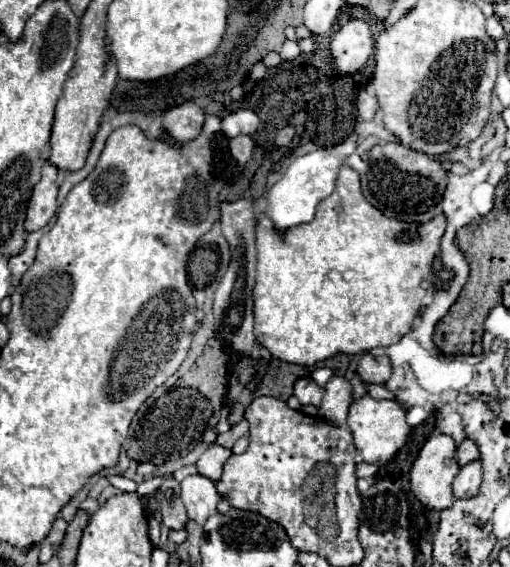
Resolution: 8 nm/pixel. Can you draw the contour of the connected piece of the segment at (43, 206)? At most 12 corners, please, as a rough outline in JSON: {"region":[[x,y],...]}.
{"region":[[45,163],[27,205],[25,231],[43,229],[57,211],[57,169]]}

